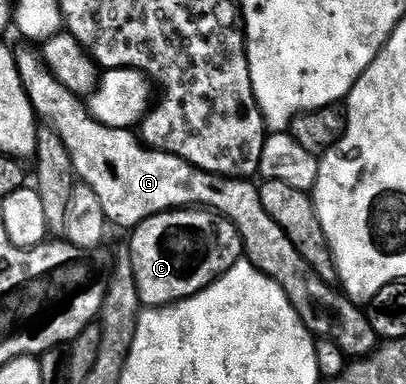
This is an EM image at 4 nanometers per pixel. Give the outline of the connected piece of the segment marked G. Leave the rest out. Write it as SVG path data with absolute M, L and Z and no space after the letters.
M21 49L16 59L26 96L30 96L37 119L54 131L62 144L66 144L77 179L98 196L102 212L106 212L113 227L135 228L156 214L181 208L204 207L220 214L238 228L238 236L244 245L244 258L286 292L294 312L298 312L313 336L320 340L333 340L345 356L353 354L351 357L356 360L373 353L378 337L368 322L367 313L335 285L324 282L322 276L318 276L318 272L298 256L298 248L290 244L286 232L282 232L266 212L255 181L197 170L178 156L144 145L131 129L119 130L102 124L89 114L77 94L70 92L49 72L37 51L35 54L32 50Z

